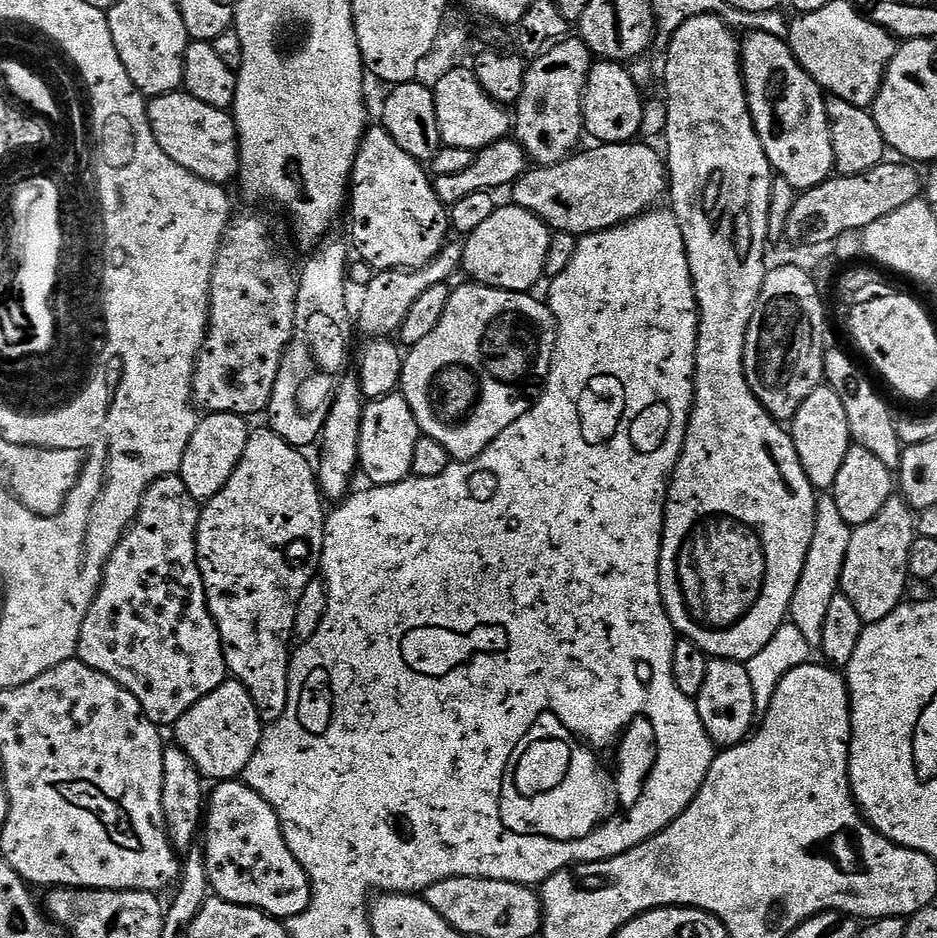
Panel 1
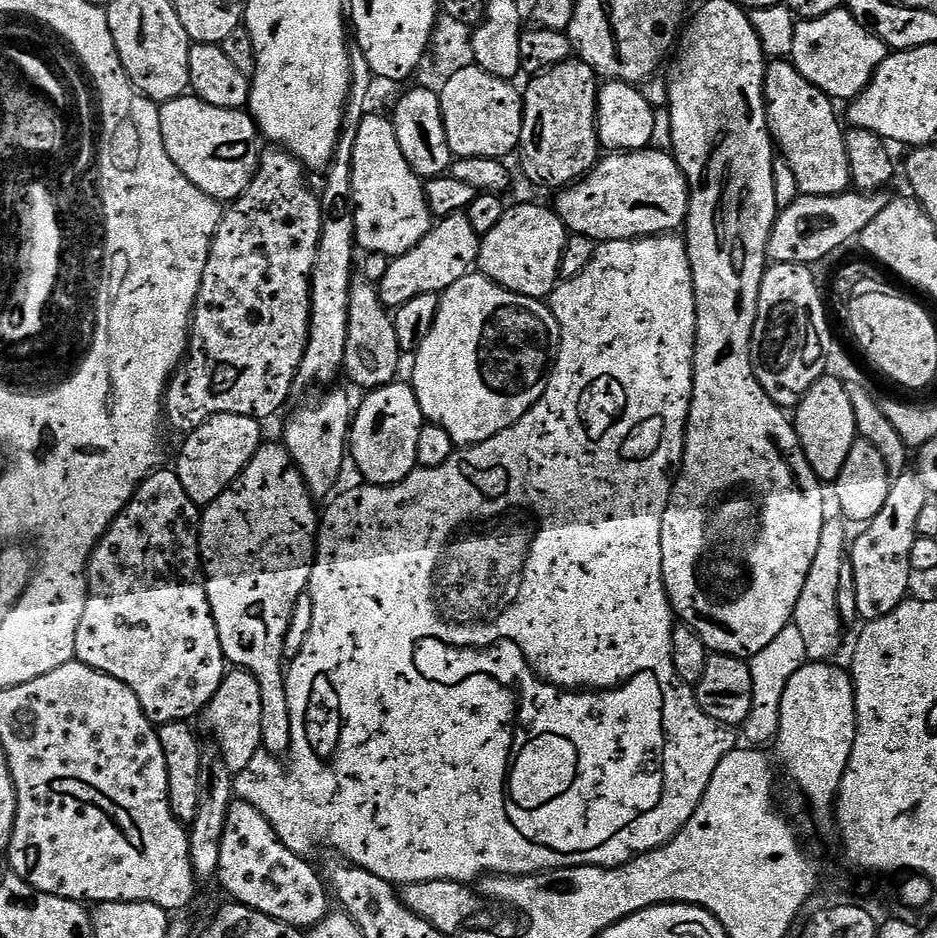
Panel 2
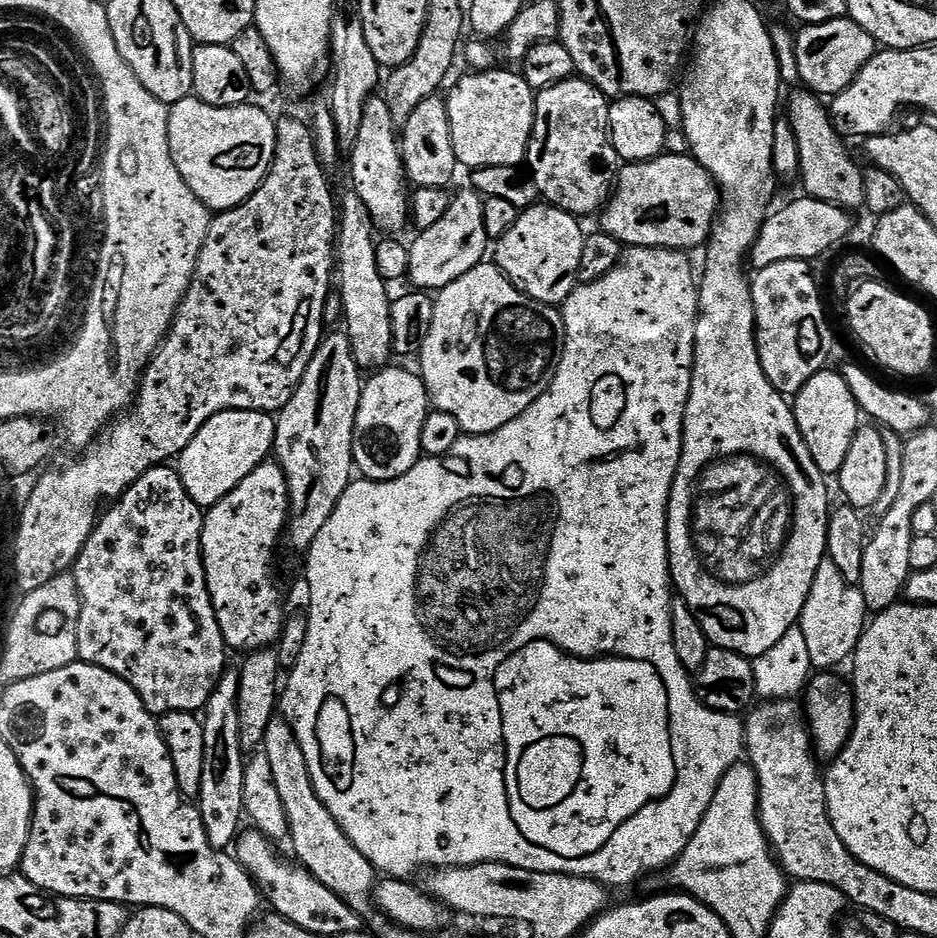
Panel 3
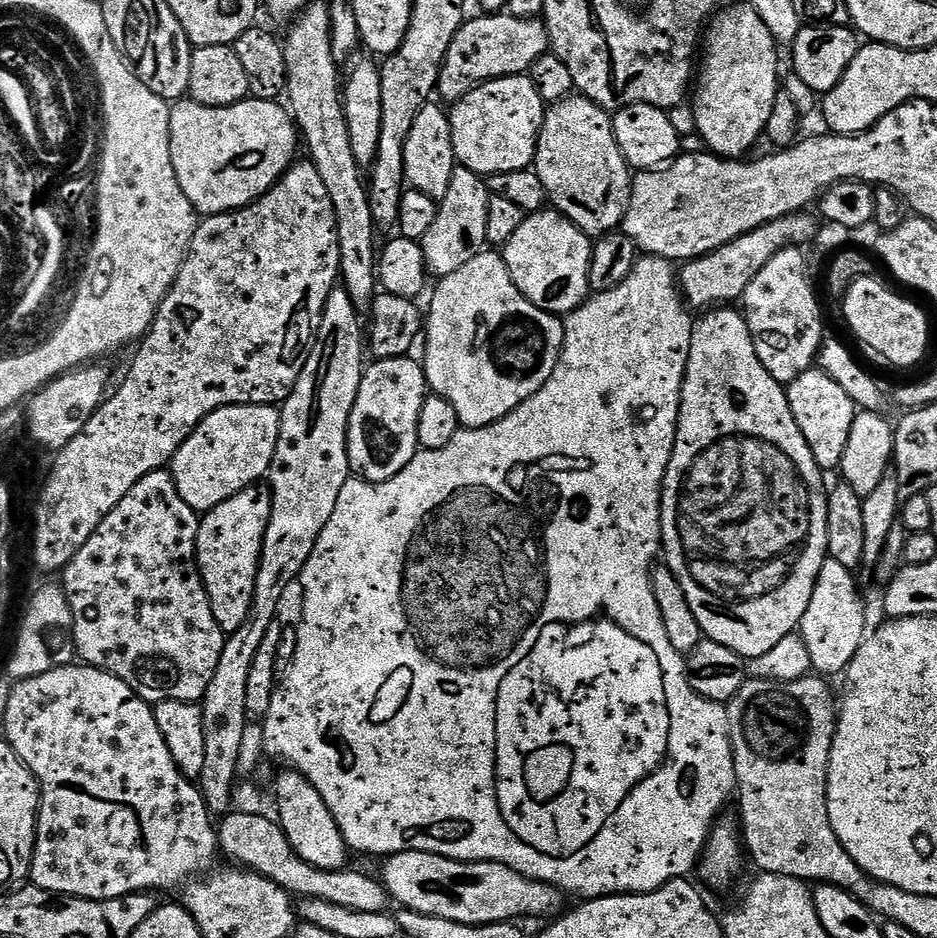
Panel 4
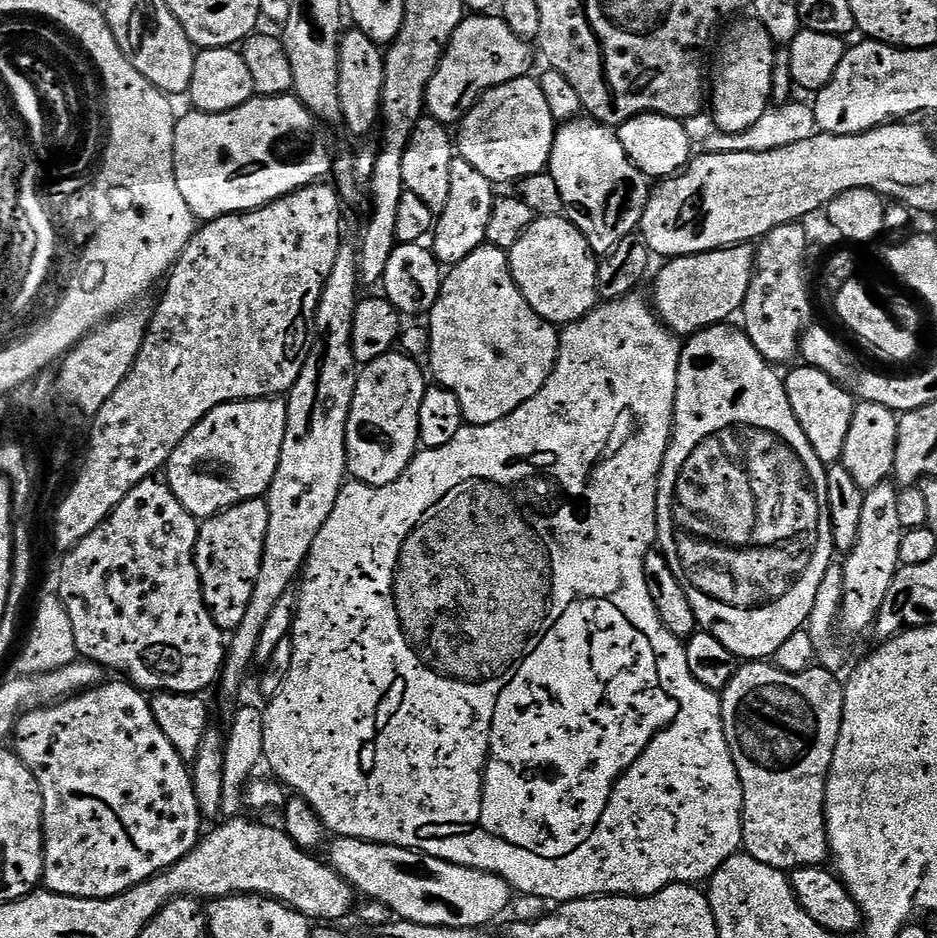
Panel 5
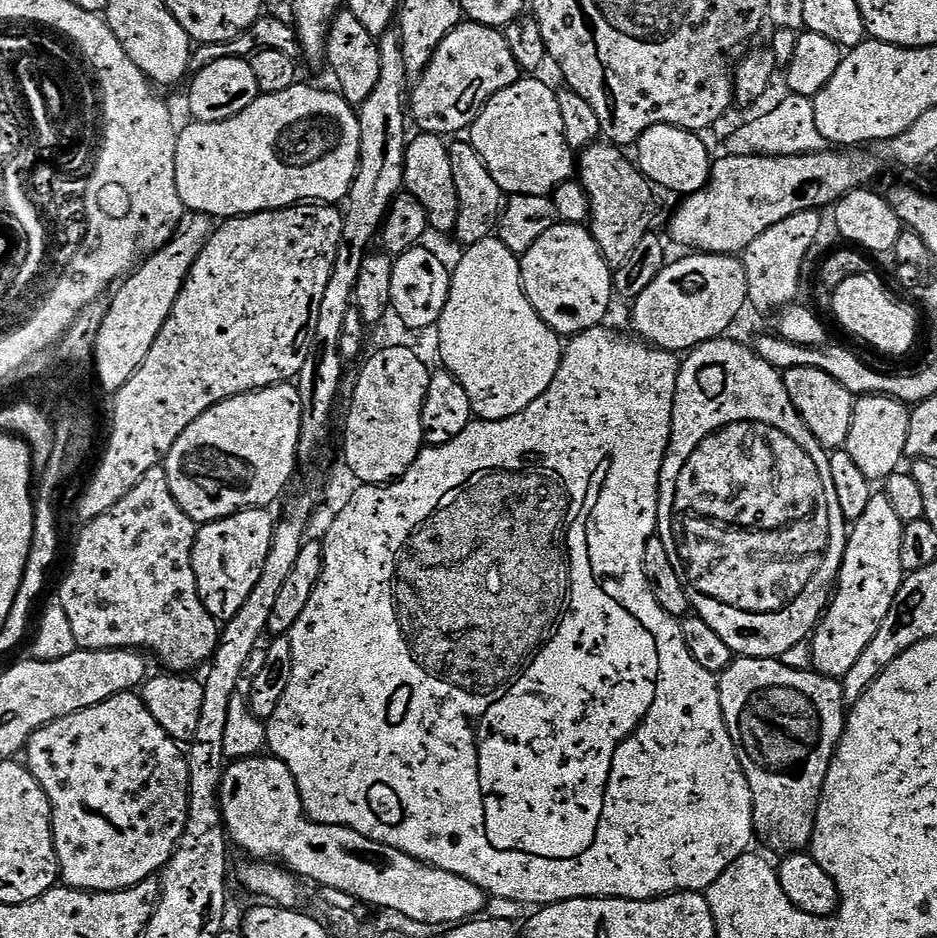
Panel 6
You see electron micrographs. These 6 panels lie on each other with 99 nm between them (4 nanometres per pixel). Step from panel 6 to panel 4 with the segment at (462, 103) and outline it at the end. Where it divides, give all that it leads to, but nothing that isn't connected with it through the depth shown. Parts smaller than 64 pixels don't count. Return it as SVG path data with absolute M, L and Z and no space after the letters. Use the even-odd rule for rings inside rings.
M480 14L477 20L465 19L458 34L454 34L454 42L450 42L450 50L444 59L439 95L444 95L448 102L455 102L464 97L466 86L503 76L523 76L549 48L548 30L543 19L523 20L507 14Z

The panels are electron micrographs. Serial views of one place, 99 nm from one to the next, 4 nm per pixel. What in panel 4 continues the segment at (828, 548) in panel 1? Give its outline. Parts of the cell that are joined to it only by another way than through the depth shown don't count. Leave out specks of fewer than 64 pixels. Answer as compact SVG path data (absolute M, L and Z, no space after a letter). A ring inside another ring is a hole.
M831 558L825 560L810 598L810 606L806 606L806 614L798 629L809 650L811 671L824 678L833 678L839 672L841 675L866 639L864 600L852 576L855 576L853 569L842 566L842 562L834 562Z

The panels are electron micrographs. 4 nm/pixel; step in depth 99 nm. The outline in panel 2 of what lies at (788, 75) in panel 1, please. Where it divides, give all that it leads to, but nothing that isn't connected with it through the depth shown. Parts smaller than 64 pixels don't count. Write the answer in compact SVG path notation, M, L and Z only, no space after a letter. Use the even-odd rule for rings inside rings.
M773 59L764 70L764 107L768 109L768 132L779 155L790 162L794 178L805 196L837 196L849 191L852 183L850 162L847 158L845 129L840 129L840 120L836 117L837 105L831 96L816 88L796 69L791 59Z

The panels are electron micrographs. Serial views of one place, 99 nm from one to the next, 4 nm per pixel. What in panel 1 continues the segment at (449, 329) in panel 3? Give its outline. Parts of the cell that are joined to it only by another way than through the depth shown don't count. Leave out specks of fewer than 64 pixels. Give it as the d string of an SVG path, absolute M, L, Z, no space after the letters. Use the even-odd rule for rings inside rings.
M467 283L461 288L458 286L452 288L452 297L450 302L446 302L446 314L442 314L442 322L438 322L438 326L434 326L432 333L426 338L422 338L422 342L407 349L399 386L399 391L406 398L421 433L429 436L434 442L438 442L438 446L442 446L448 451L452 455L453 461L456 462L473 460L478 454L482 454L482 450L486 450L486 446L490 446L490 442L494 442L494 438L498 438L498 434L502 434L502 430L506 430L506 426L514 426L514 422L518 422L518 418L522 418L522 414L528 412L530 396L528 400L528 396L524 392L536 394L541 391L544 381L548 378L552 355L556 349L556 319L552 316L552 309L543 299L535 300L535 295L527 292L507 292L497 288L487 288L485 284Z

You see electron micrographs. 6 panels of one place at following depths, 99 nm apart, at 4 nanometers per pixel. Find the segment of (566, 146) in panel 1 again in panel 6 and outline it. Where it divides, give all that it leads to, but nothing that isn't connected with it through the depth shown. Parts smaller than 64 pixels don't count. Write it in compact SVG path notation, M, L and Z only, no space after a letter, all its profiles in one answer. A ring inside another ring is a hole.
M596 142L581 153L578 160L578 178L587 191L591 202L588 229L599 246L600 253L608 267L620 268L627 255L644 235L641 229L649 212L654 193L651 181L648 181L639 167L621 153L619 147L604 142Z

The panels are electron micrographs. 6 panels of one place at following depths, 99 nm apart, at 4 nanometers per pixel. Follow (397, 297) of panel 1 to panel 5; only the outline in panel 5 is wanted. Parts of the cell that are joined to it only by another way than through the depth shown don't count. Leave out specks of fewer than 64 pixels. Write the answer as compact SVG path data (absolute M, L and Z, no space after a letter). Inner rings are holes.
M459 158L453 159L450 166L450 202L438 214L434 224L434 235L431 237L430 248L441 265L454 266L462 262L474 250L478 250L488 238L488 227L494 210L494 202L498 198L492 181L482 178L470 162Z

